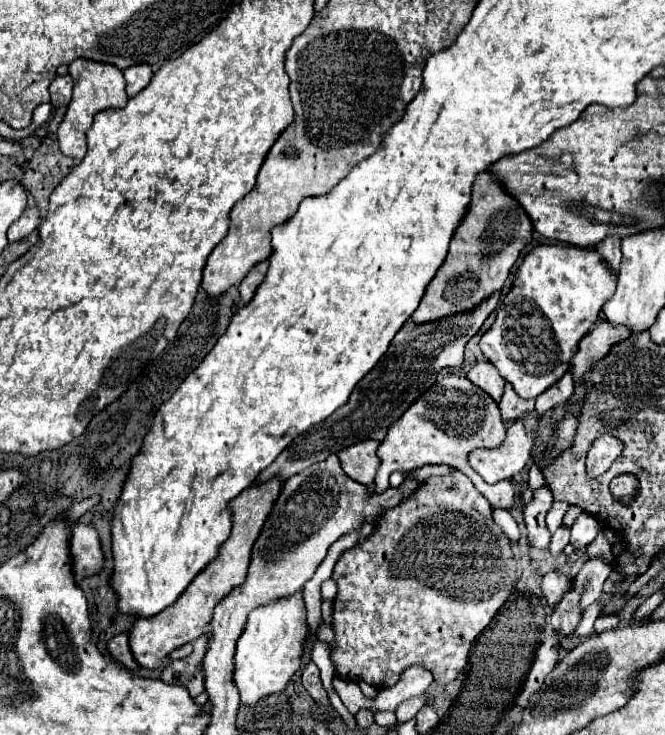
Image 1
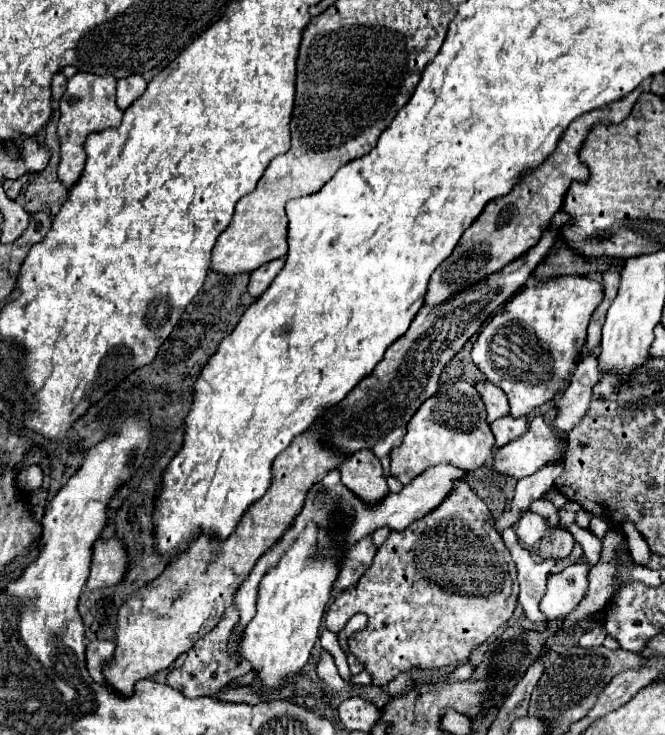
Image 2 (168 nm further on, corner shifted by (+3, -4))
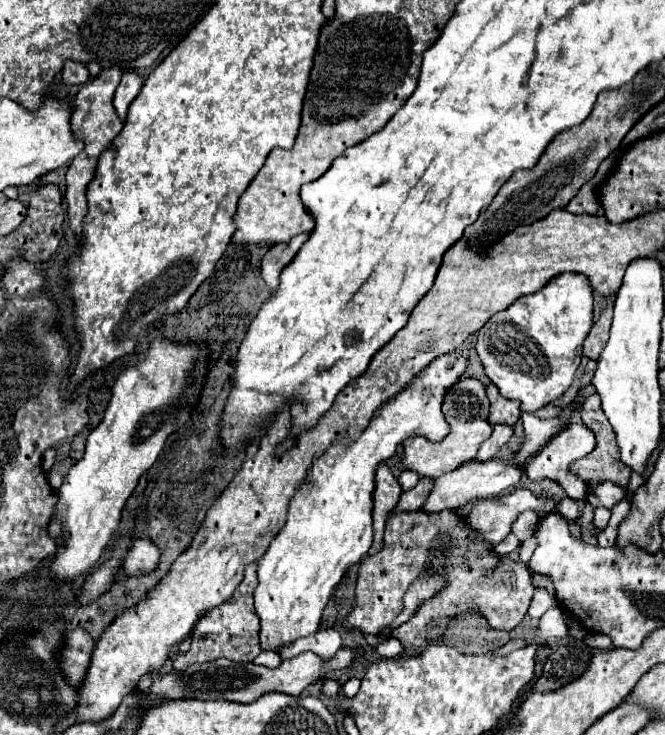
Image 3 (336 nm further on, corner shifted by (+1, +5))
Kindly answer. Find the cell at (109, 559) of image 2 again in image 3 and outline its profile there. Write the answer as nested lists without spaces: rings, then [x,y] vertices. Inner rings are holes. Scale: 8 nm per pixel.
[[[136,539],[124,559],[124,569],[128,575],[146,575],[160,563],[158,547],[148,539]]]

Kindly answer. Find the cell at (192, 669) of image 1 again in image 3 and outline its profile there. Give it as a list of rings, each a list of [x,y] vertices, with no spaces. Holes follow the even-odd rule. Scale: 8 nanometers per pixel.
[[[250,563],[250,567],[246,567],[244,581],[238,585],[234,595],[226,603],[214,607],[214,611],[208,611],[194,625],[192,647],[190,647],[190,651],[178,653],[174,657],[174,663],[172,663],[174,669],[182,671],[192,663],[206,663],[206,661],[214,661],[218,657],[226,657],[226,659],[236,661],[236,663],[254,661],[254,657],[260,653],[260,645],[258,645],[258,613],[254,611],[254,587],[258,585],[256,565],[258,563]]]

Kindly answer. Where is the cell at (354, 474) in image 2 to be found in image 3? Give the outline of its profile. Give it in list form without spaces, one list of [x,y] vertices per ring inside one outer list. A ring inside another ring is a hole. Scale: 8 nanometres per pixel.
[[[380,465],[378,473],[376,473],[376,489],[374,489],[374,513],[372,513],[372,517],[374,517],[374,543],[370,547],[370,555],[374,555],[378,549],[382,549],[384,525],[386,525],[388,515],[398,505],[400,493],[402,493],[402,487],[398,485],[398,481],[390,473],[390,469],[386,465]]]

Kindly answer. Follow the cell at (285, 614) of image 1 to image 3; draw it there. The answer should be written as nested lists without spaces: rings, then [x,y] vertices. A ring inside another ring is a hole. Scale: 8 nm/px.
[[[462,355],[436,357],[402,393],[398,393],[392,401],[380,407],[380,411],[372,417],[360,437],[350,439],[348,435],[342,435],[342,439],[336,439],[336,443],[314,461],[308,479],[296,489],[290,501],[286,525],[280,529],[278,537],[272,541],[270,549],[258,563],[258,587],[254,591],[254,605],[256,613],[260,615],[262,651],[276,649],[282,643],[316,633],[332,589],[340,583],[340,579],[352,565],[362,561],[362,557],[372,545],[372,493],[376,469],[390,457],[394,457],[408,437],[426,437],[428,441],[438,443],[450,433],[450,425],[446,423],[442,413],[444,395],[460,381],[468,365],[470,359]]]

